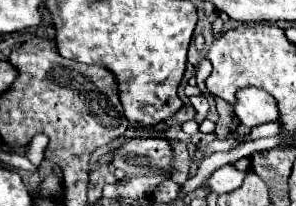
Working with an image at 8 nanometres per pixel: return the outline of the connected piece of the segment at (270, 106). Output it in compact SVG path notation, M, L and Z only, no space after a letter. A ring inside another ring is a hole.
M245 87L245 89L237 91L235 115L249 129L279 119L275 99L257 87Z

